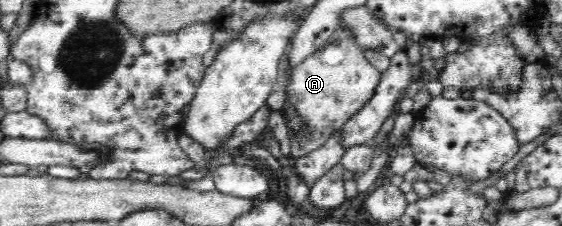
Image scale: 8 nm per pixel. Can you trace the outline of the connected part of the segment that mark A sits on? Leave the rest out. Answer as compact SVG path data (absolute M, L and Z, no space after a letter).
M337 32L338 35L329 40L319 51L310 55L295 69L291 69L291 79L288 85L290 99L294 106L304 117L308 127L314 131L310 140L297 140L297 136L289 133L291 151L290 158L296 159L319 149L333 129L341 127L350 117L359 111L362 105L369 101L373 95L381 70L377 69L363 56L361 48L351 43L346 33Z

